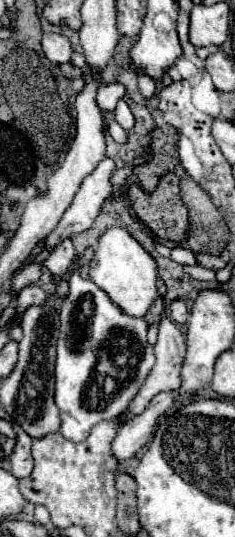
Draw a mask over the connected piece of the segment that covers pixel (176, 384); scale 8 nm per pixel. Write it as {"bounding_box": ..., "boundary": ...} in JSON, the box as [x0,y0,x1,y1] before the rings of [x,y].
{"bounding_box":[125,317,185,421],"boundary":[[[161,317],[159,321],[159,339],[155,343],[157,363],[151,369],[145,385],[135,395],[125,411],[125,421],[133,419],[133,415],[141,415],[145,407],[149,407],[151,399],[163,391],[177,391],[181,387],[181,363],[185,359],[185,337],[179,327],[169,319]]]}

